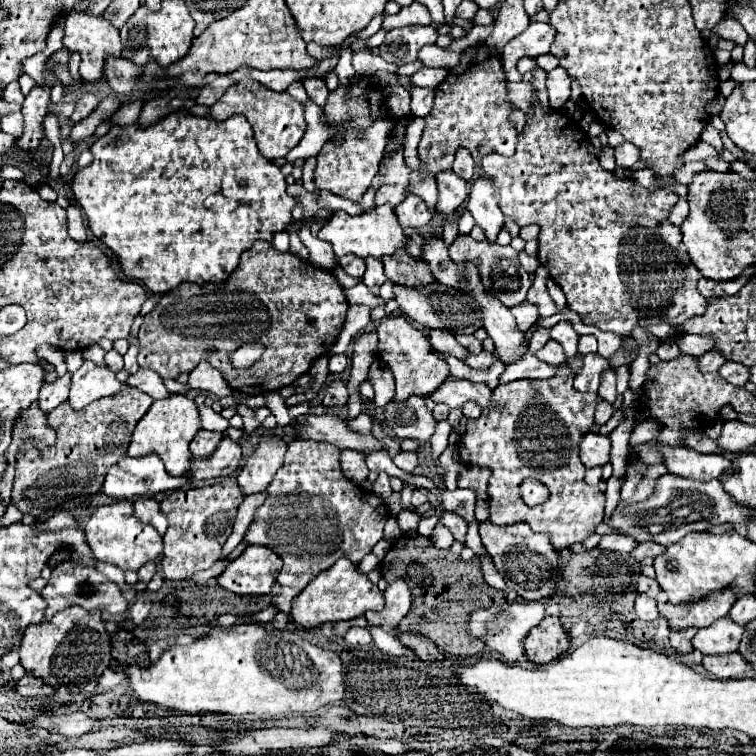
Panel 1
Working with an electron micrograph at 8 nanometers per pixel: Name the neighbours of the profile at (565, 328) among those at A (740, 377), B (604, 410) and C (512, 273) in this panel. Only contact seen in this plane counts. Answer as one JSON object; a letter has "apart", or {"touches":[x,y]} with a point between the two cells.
{"A":"apart","B":"apart","C":"apart"}

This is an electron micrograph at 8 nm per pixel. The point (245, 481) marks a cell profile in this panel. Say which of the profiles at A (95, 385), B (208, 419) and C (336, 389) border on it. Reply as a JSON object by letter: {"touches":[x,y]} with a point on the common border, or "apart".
{"A":"apart","B":"apart","C":"apart"}

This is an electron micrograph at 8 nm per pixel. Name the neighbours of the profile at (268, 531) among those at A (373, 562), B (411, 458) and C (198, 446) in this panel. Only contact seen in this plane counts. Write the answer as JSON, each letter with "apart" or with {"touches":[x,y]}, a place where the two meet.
{"A":{"touches":[363,557]},"B":"apart","C":"apart"}

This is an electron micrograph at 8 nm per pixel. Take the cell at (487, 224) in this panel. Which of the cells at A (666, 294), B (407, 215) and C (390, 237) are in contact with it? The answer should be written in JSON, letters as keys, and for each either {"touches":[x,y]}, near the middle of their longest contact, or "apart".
{"A":{"touches":[496,193]},"B":"apart","C":"apart"}

